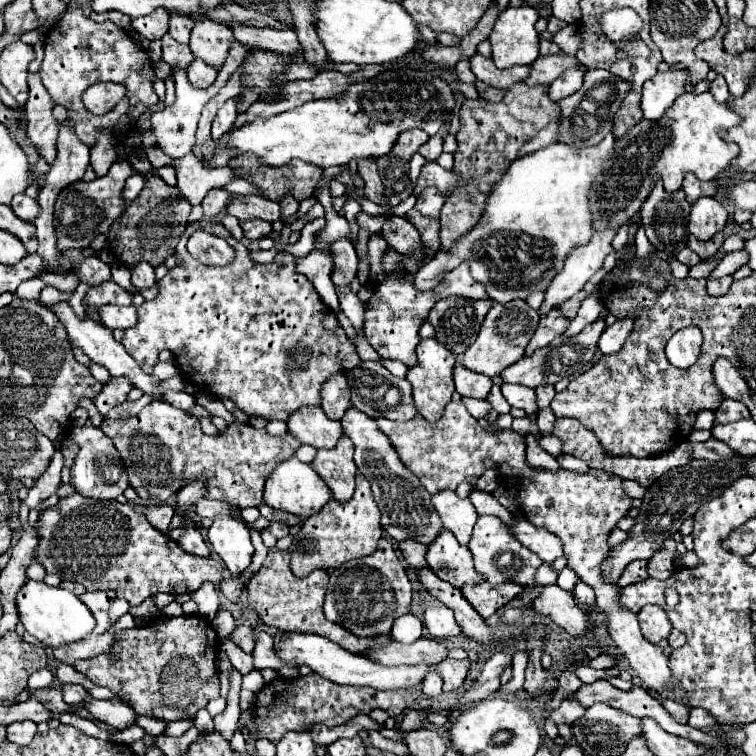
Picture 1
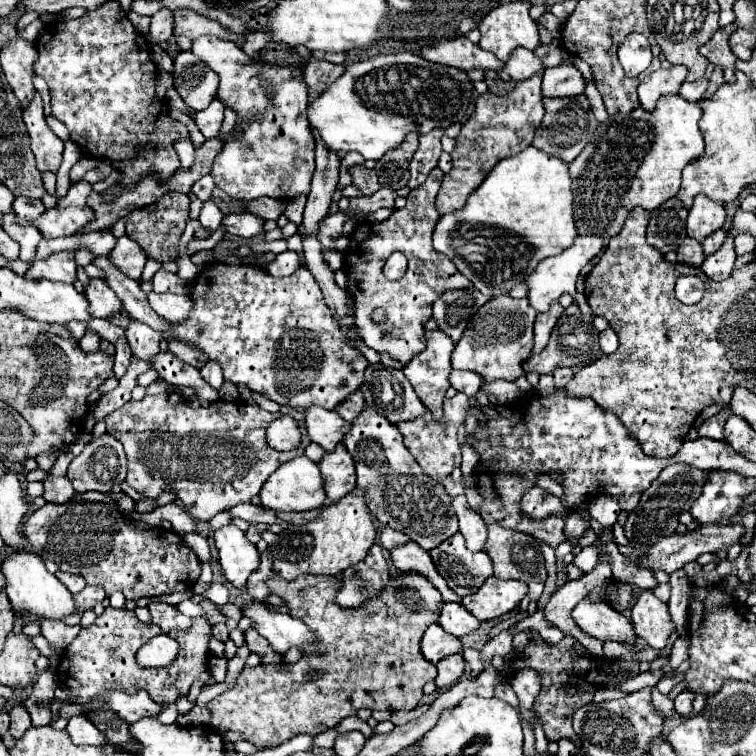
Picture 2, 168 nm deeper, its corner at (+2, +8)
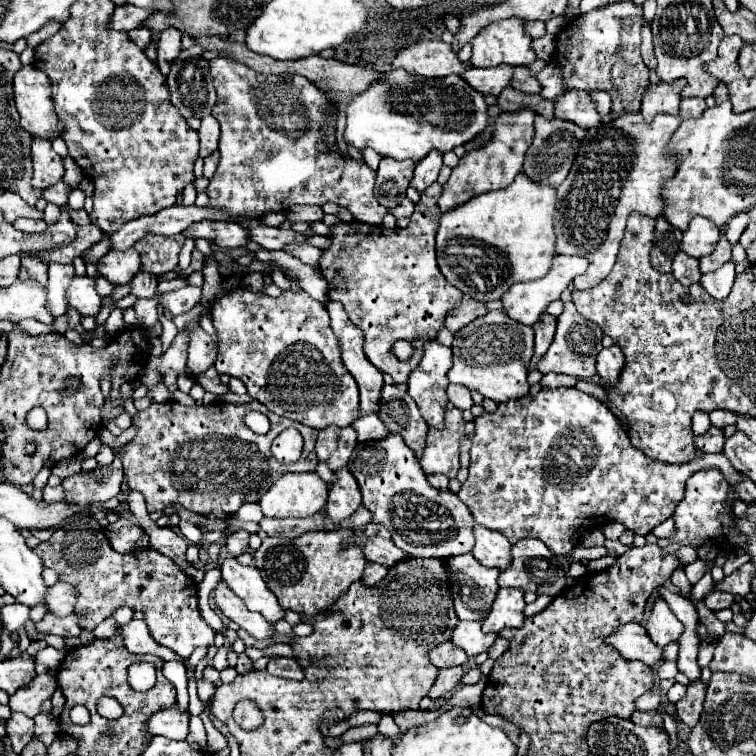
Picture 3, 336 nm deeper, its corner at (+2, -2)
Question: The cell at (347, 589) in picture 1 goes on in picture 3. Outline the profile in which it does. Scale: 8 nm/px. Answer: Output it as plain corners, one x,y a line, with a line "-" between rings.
367,562
361,582
363,582
365,586
375,586
375,584
385,576
385,574
387,574
387,568
385,568
385,566
375,564
375,562

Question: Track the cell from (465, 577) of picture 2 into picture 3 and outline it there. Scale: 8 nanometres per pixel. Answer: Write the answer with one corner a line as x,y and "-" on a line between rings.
473,554
447,558
447,570
459,620
485,620
499,590
499,570
481,566

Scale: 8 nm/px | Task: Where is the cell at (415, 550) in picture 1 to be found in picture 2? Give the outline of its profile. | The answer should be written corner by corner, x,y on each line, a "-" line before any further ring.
383,528
383,530
381,530
381,544
383,544
383,548
387,548
387,550
395,550
397,546
407,544
407,542
411,542
409,536
405,536
405,534
401,534
401,532
395,532
393,528

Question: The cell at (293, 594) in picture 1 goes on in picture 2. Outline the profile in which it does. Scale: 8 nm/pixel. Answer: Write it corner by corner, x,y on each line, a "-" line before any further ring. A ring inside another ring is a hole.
273,574
267,580
267,588
271,594
285,600
285,606
289,608
289,614
297,620
305,622
317,636
321,636
319,646
311,646
302,650
302,657
297,664
259,664
255,668
245,666
237,684
227,690
225,694
213,698
209,702
211,710
211,724
219,730
235,730
243,732
247,740
255,746
279,746
297,734
321,734
323,730
335,728
343,718
355,716
357,710
369,708
369,710
413,710
421,696
423,686
429,680
435,680
437,670
433,664
429,664
419,650
421,632
433,622
437,622
443,598
441,594
417,574
397,574
387,584
387,598
379,596
377,600
371,600
365,608
357,610
345,610
337,608
335,594
337,588
341,588
339,580
333,576
315,576
307,574
297,580
283,580
279,574
-
313,670
325,670
325,674
311,680

